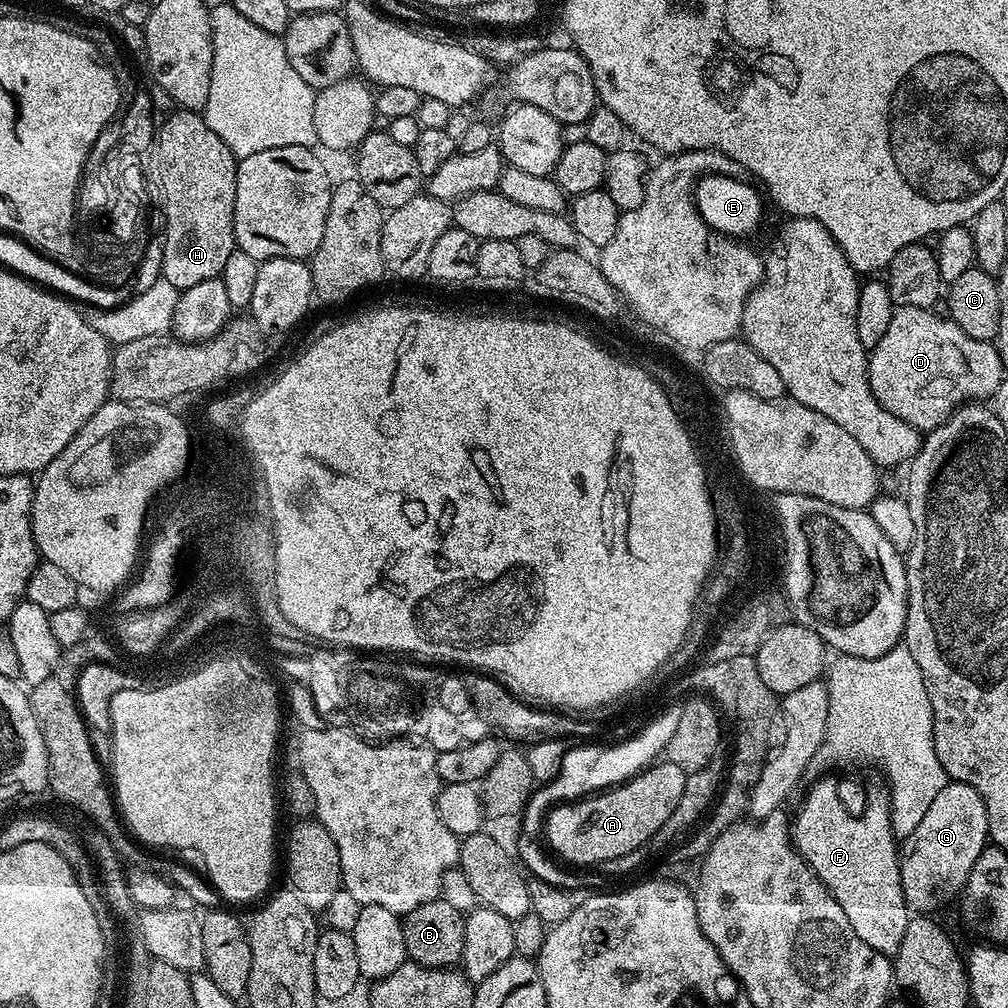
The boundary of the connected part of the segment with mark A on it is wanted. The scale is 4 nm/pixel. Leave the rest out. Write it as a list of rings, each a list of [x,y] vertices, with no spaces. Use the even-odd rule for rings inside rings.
[[[656,762],[651,766],[645,768],[643,771],[637,773],[632,779],[628,779],[625,782],[610,787],[607,790],[601,791],[599,794],[589,795],[587,798],[577,799],[575,802],[564,802],[559,806],[553,807],[546,816],[546,834],[548,830],[548,842],[547,847],[557,852],[561,856],[561,861],[569,860],[572,864],[592,864],[588,866],[599,866],[604,860],[610,858],[622,858],[622,854],[630,854],[630,850],[638,850],[638,846],[642,846],[653,834],[658,830],[658,826],[662,826],[662,822],[666,822],[666,818],[670,818],[670,814],[674,814],[674,810],[678,806],[679,800],[682,799],[682,790],[686,790],[686,778],[688,773],[682,771],[678,766],[667,762]]]

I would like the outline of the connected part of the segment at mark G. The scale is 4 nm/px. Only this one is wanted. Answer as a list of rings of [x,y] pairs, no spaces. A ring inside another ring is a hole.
[[[953,780],[930,802],[922,822],[918,822],[914,834],[903,837],[900,849],[900,877],[902,878],[902,894],[906,898],[909,909],[916,914],[928,914],[932,907],[940,900],[940,891],[949,884],[956,890],[963,889],[966,878],[978,862],[985,848],[989,847],[990,837],[988,835],[988,815],[986,814],[986,802],[974,786],[966,786],[962,782]]]

